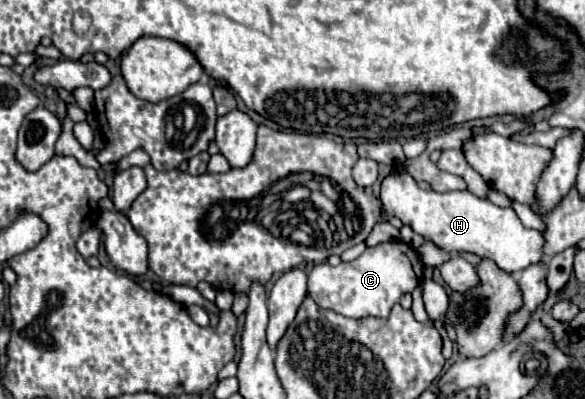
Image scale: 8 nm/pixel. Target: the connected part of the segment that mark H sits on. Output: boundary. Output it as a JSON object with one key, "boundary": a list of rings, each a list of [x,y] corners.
{"boundary":[[[397,169],[381,181],[379,199],[387,215],[401,219],[403,225],[411,227],[447,253],[475,253],[495,261],[495,265],[507,273],[523,271],[531,263],[541,261],[543,235],[523,227],[511,207],[497,207],[489,199],[477,199],[469,191],[437,193],[433,189],[421,189],[409,173]]]}

